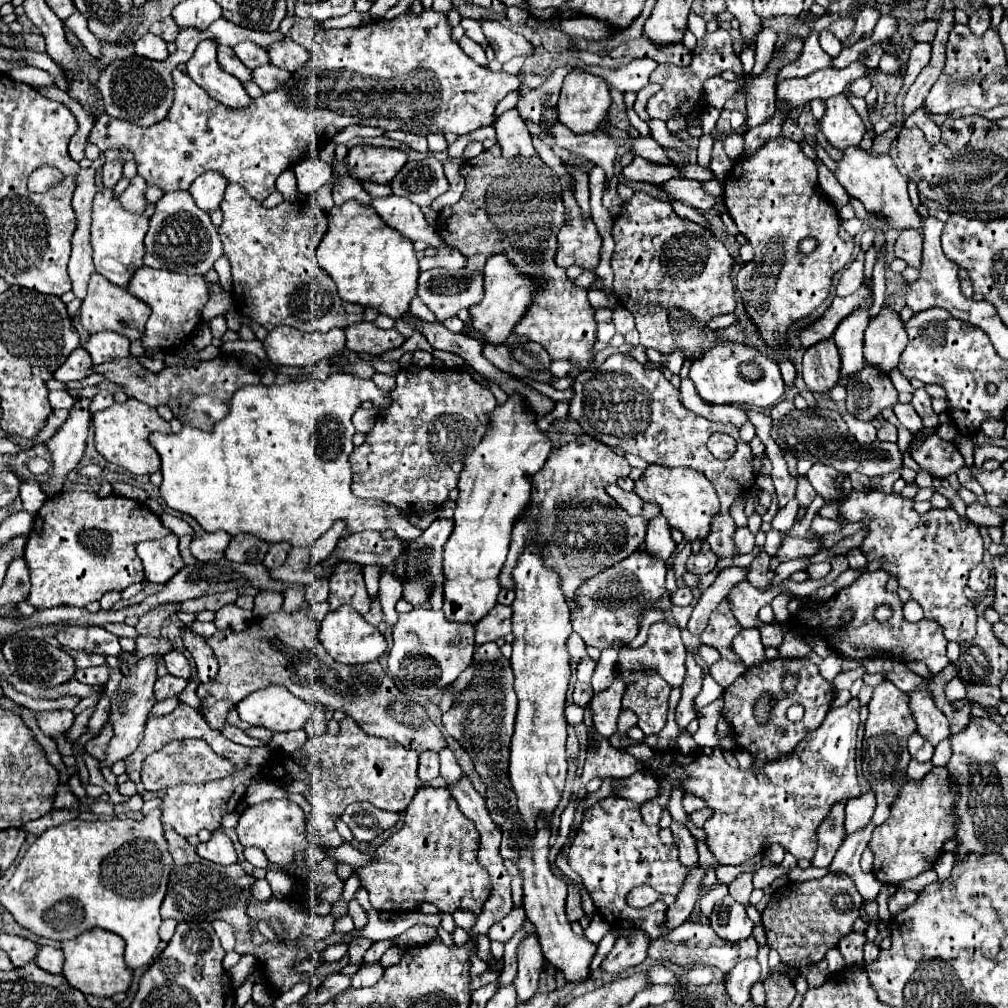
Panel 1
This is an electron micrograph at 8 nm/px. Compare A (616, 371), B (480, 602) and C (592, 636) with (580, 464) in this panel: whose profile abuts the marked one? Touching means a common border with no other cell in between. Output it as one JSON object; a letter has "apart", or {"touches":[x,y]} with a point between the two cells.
{"A":{"touches":[603,443]},"B":{"touches":[507,554]},"C":{"touches":[598,572]}}

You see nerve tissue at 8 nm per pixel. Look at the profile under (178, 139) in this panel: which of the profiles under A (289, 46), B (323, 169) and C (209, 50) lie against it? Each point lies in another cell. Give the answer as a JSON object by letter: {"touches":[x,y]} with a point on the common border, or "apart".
{"A":{"touches":[304,47]},"B":{"touches":[301,161]},"C":{"touches":[214,98]}}

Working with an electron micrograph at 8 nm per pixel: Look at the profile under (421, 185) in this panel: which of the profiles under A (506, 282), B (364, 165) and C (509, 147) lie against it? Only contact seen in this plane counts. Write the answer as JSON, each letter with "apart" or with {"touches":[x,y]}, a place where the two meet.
{"A":"apart","B":{"touches":[399,171]},"C":"apart"}

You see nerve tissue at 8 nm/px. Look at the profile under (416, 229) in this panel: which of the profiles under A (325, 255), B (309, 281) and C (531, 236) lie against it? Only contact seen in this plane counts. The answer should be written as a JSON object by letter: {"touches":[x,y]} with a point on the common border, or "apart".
{"A":{"touches":[389,225]},"B":"apart","C":{"touches":[437,233]}}

